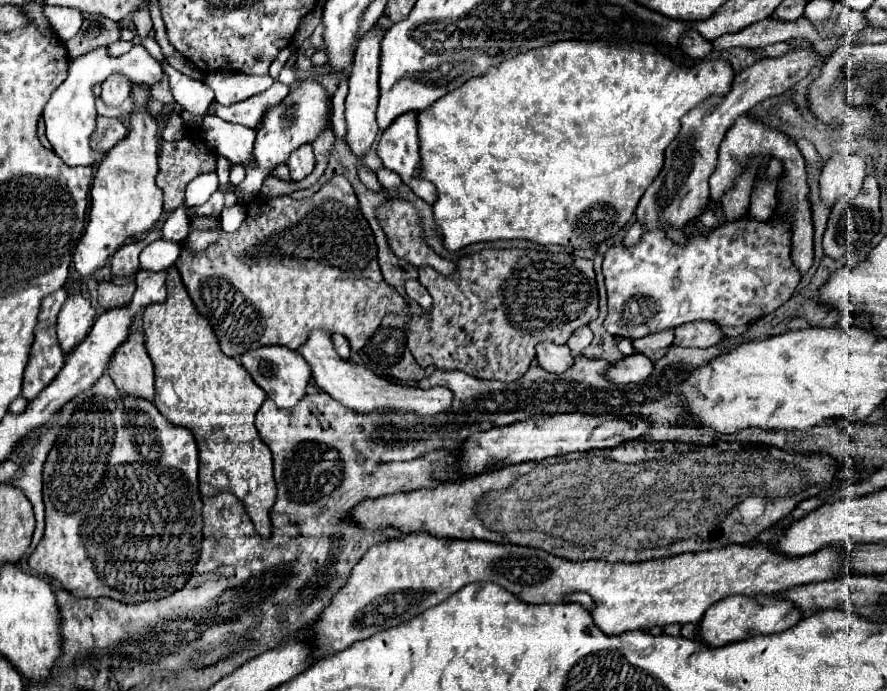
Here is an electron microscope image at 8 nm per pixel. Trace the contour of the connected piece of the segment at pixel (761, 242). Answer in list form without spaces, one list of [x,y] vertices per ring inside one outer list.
[[[749,214],[737,220],[723,220],[719,228],[709,234],[689,236],[685,244],[675,244],[663,230],[645,232],[629,248],[623,242],[615,242],[605,254],[603,276],[609,304],[609,316],[603,326],[609,334],[629,340],[677,328],[693,320],[713,322],[725,336],[737,338],[747,332],[749,324],[785,304],[801,280],[801,272],[791,262],[791,224],[787,216],[773,216],[773,220],[761,222]]]

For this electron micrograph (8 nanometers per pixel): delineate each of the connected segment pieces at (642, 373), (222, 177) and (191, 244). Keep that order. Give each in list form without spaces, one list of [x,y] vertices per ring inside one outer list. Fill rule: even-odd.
[[[631,354],[611,364],[605,376],[613,384],[635,384],[645,380],[645,376],[649,376],[651,370],[653,370],[653,362],[649,358],[645,358],[643,354]]]
[[[223,156],[217,157],[216,173],[219,179],[219,186],[226,188],[229,184],[230,167],[229,161]]]
[[[215,228],[215,230],[203,230],[203,232],[189,232],[189,236],[185,238],[185,246],[189,248],[189,250],[205,250],[209,244],[213,244],[217,238],[221,236],[221,230],[219,228]]]

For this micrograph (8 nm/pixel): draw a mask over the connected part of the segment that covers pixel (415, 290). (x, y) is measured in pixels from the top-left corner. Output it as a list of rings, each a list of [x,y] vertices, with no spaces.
[[[407,280],[405,282],[405,292],[409,298],[413,298],[421,308],[429,308],[431,306],[431,296],[429,292],[421,286],[419,280]]]

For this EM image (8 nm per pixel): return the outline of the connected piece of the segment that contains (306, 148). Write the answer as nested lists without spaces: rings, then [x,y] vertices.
[[[303,144],[301,148],[297,148],[289,160],[287,166],[291,166],[291,178],[293,180],[303,180],[305,176],[309,176],[315,168],[315,156],[313,156],[313,148],[309,144]]]

